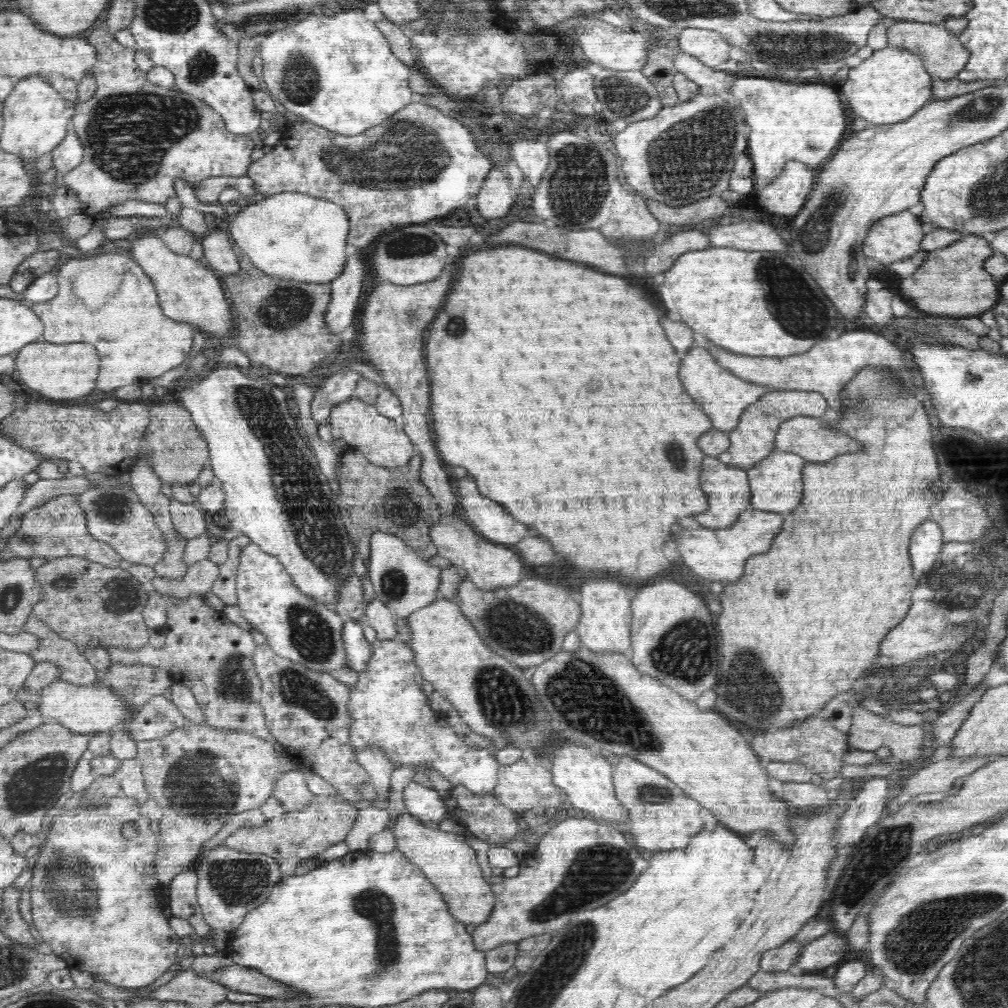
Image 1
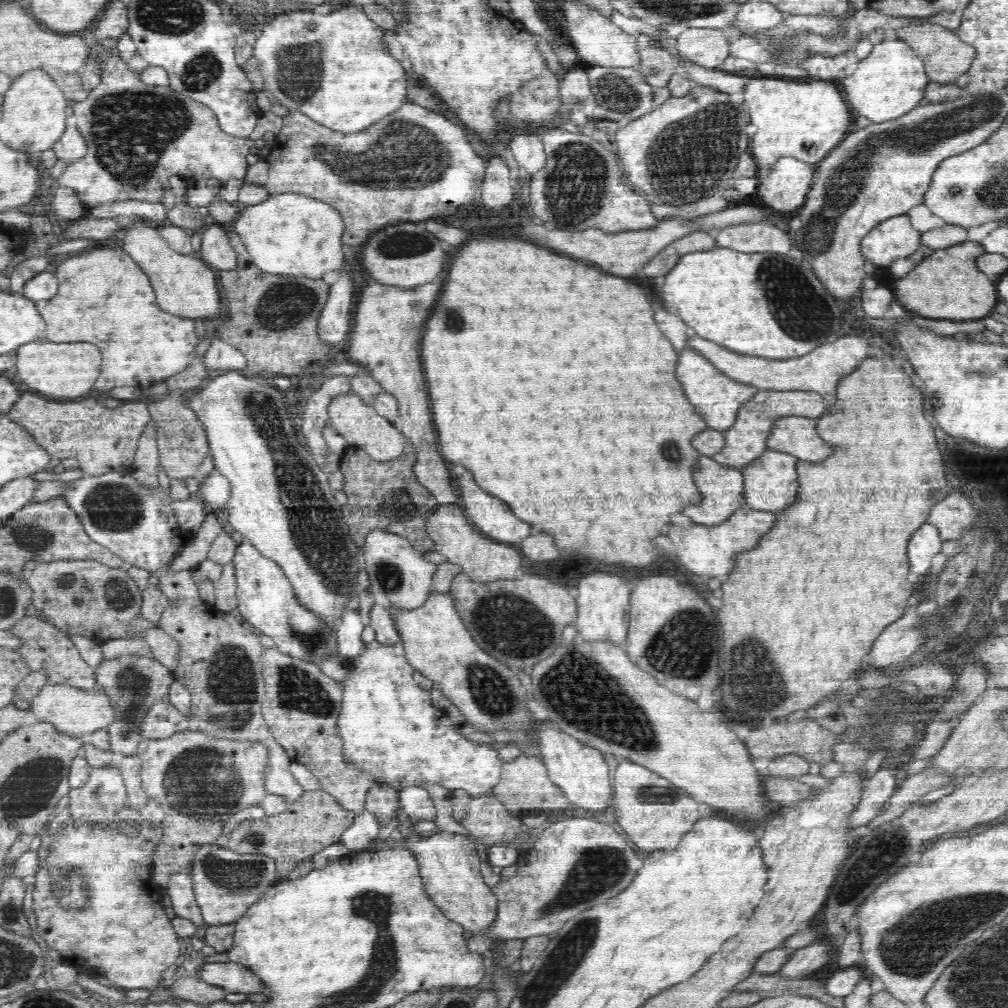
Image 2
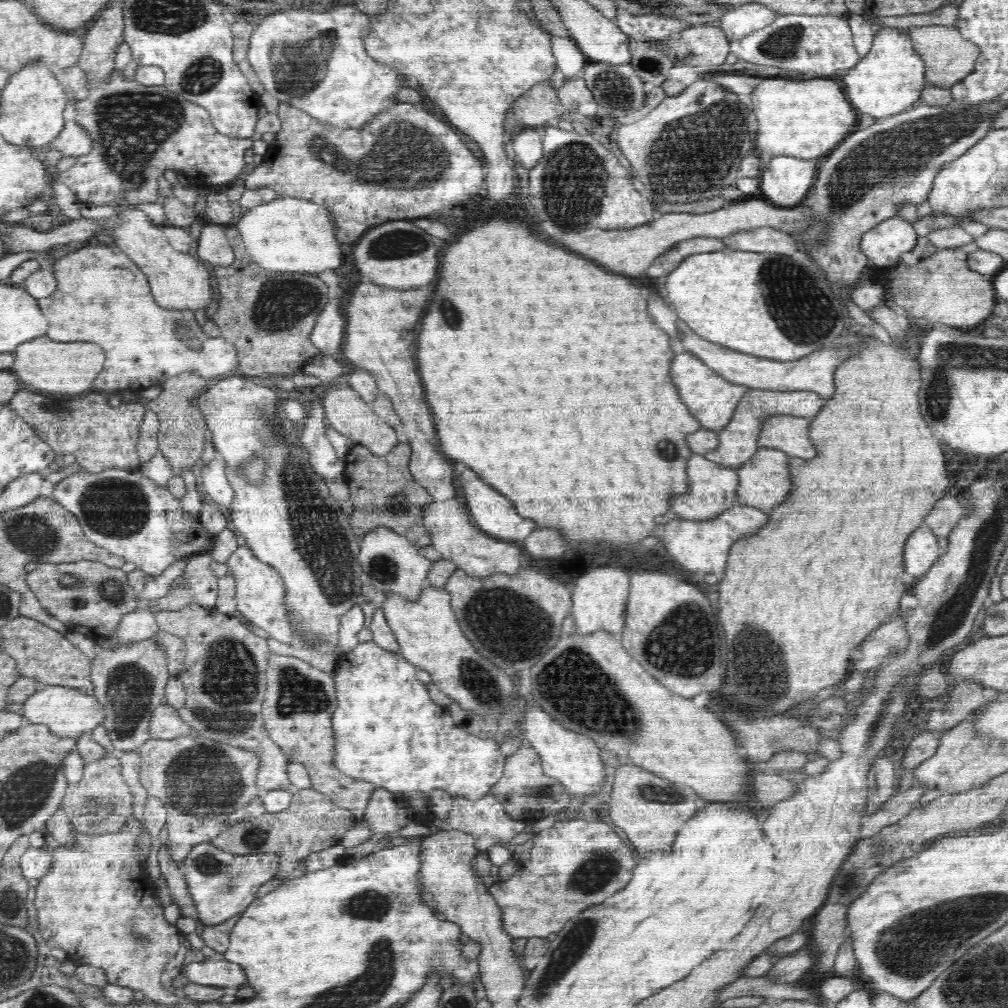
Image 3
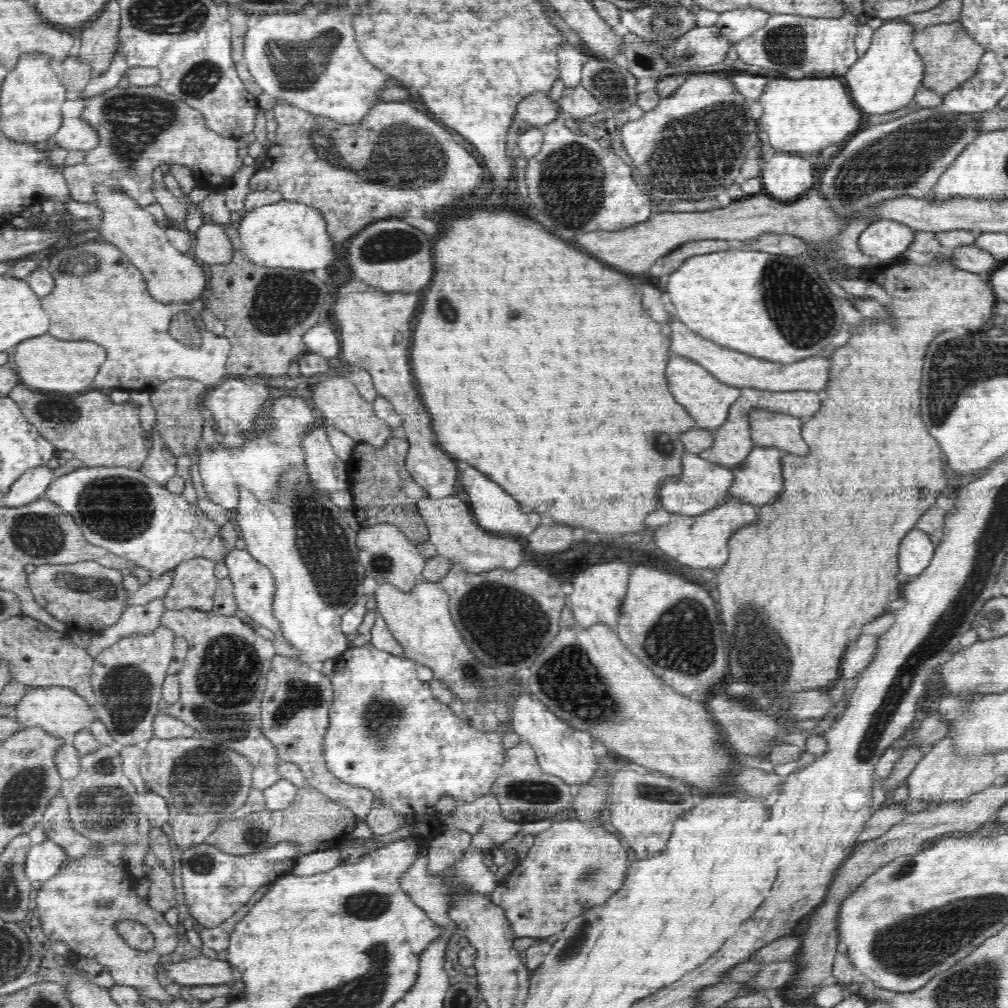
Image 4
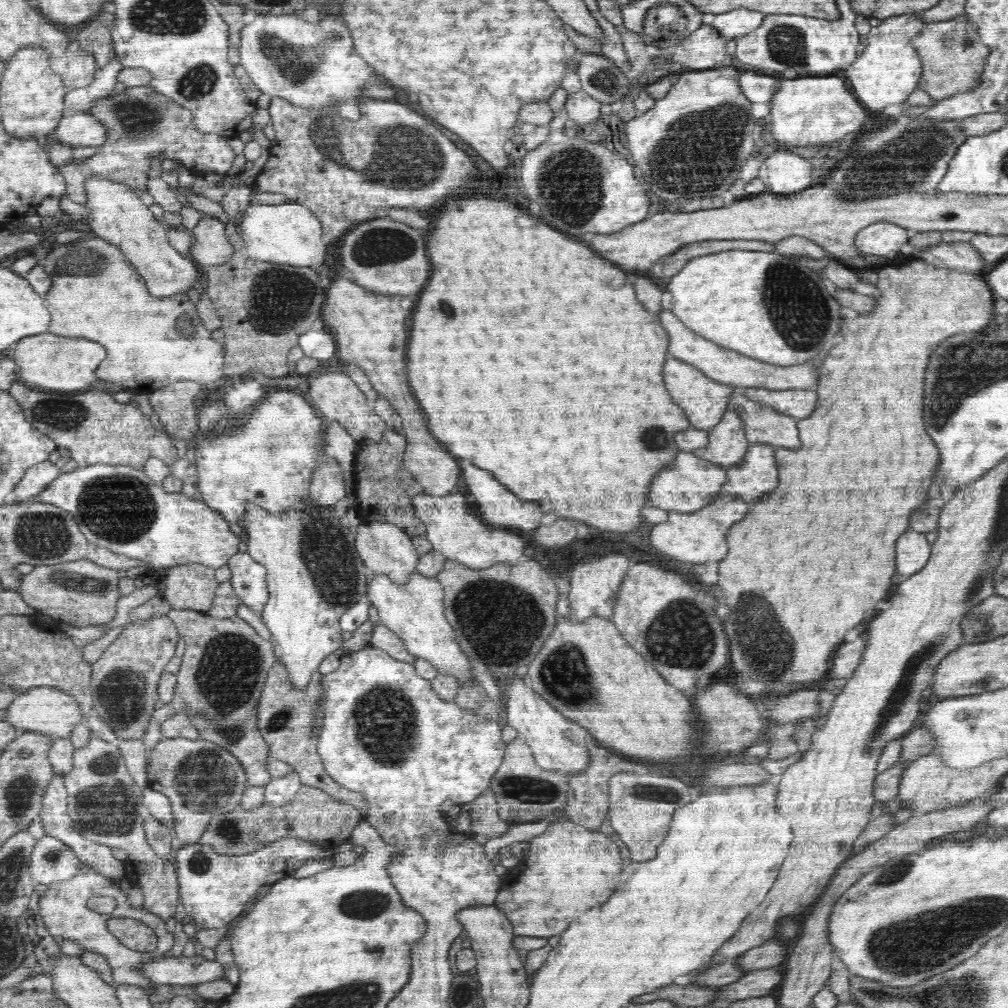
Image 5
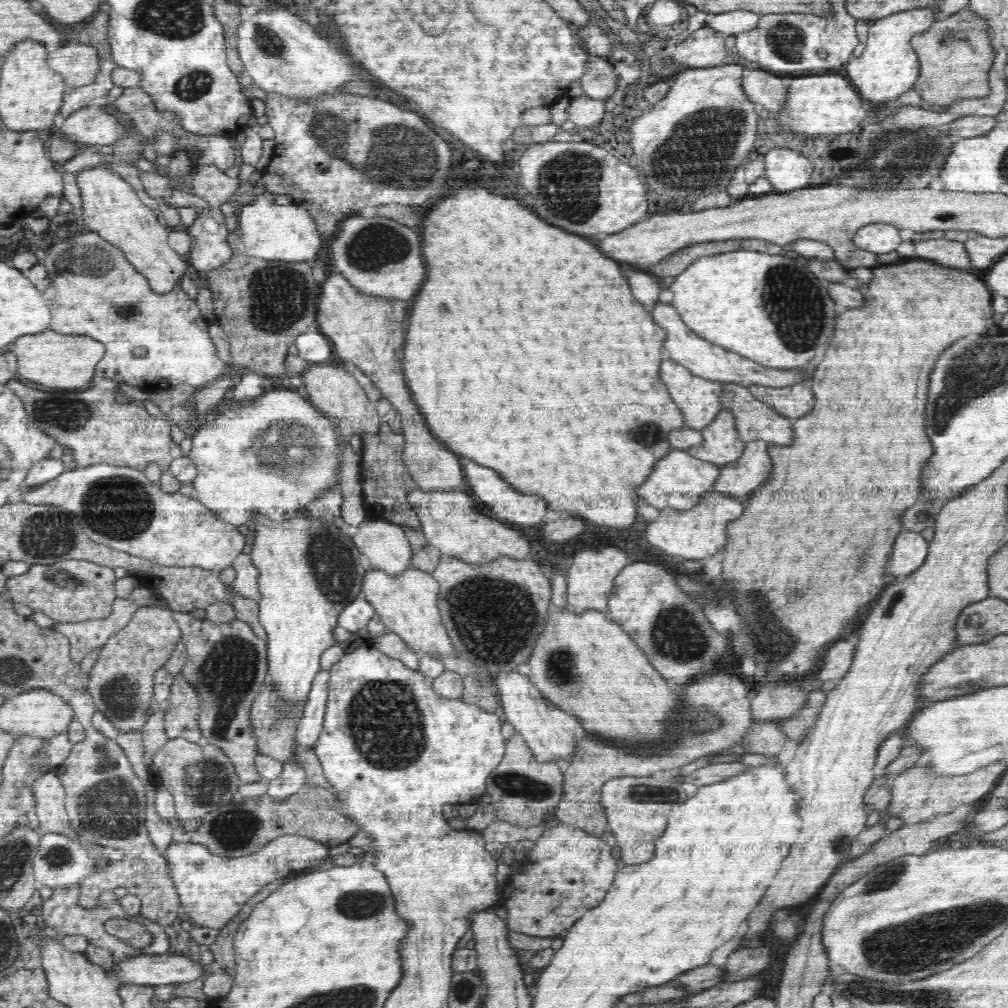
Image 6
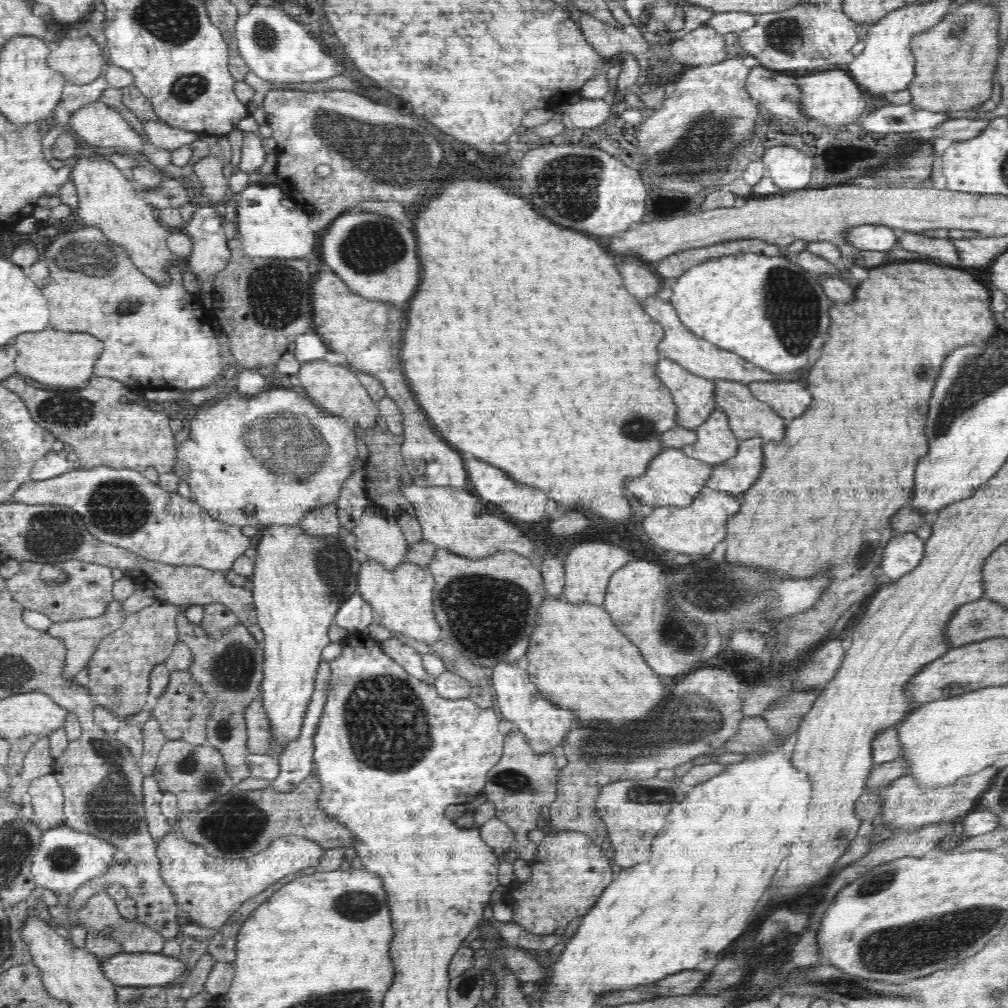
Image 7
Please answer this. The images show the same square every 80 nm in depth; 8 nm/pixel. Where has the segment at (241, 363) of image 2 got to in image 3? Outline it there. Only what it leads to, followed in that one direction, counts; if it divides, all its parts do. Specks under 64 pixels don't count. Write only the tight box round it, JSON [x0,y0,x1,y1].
[38,244,238,392]

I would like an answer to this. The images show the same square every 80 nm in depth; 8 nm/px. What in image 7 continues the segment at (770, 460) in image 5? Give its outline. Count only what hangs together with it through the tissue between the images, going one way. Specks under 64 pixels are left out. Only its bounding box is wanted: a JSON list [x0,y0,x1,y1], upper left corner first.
[706,438,763,497]

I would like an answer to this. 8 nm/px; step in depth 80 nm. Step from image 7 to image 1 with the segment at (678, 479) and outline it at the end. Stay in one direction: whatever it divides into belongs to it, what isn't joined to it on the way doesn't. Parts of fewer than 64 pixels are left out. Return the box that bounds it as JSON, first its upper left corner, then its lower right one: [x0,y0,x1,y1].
[692,456,751,530]

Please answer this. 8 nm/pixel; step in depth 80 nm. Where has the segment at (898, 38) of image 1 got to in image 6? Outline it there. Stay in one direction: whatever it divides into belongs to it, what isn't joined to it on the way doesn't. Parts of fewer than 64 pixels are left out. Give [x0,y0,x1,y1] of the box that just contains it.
[911,7,996,106]

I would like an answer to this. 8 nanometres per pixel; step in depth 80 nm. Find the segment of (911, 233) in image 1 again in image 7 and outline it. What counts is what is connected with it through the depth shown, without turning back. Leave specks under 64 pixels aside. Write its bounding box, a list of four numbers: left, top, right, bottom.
[845,225,897,252]

